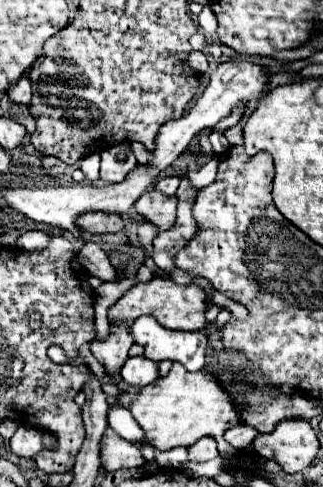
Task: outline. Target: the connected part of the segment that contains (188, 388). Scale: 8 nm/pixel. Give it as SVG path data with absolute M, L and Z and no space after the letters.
M173 363L169 375L161 377L149 387L139 389L137 397L129 403L127 409L145 431L141 445L149 445L157 451L169 451L175 447L189 447L201 437L213 437L223 458L235 461L237 457L234 449L223 439L225 431L237 425L237 411L231 399L225 395L223 387L219 387L213 375L205 371L191 373L183 365Z

